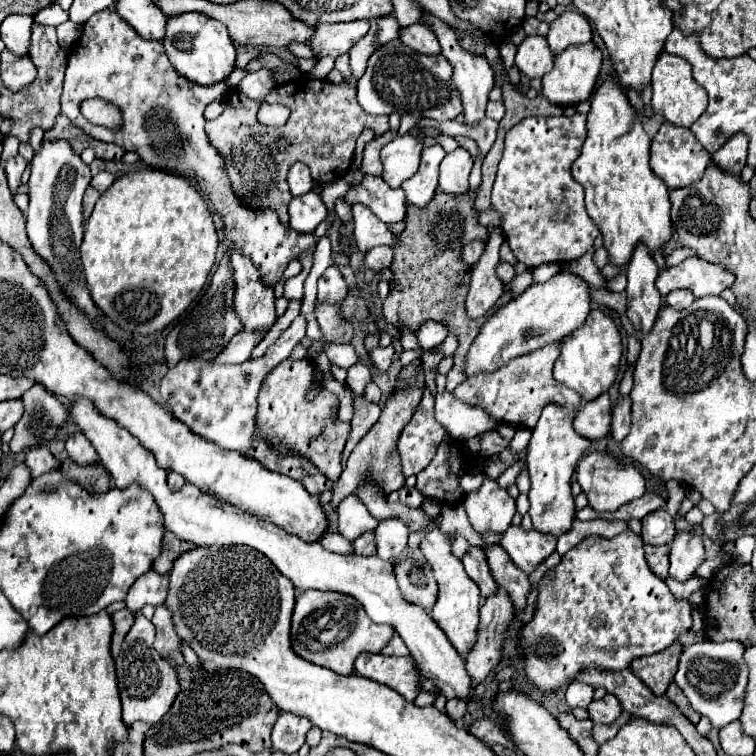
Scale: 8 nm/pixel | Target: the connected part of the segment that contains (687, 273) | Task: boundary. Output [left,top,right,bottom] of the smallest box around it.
[656,256,734,298]

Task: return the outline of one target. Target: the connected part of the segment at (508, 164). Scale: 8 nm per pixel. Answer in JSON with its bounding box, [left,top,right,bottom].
[492,112,600,268]

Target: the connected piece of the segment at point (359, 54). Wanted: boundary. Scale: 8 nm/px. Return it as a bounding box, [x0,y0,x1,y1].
[350,20,376,78]

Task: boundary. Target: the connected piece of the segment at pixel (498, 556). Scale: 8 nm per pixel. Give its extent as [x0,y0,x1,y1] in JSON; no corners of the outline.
[484,544,530,610]

